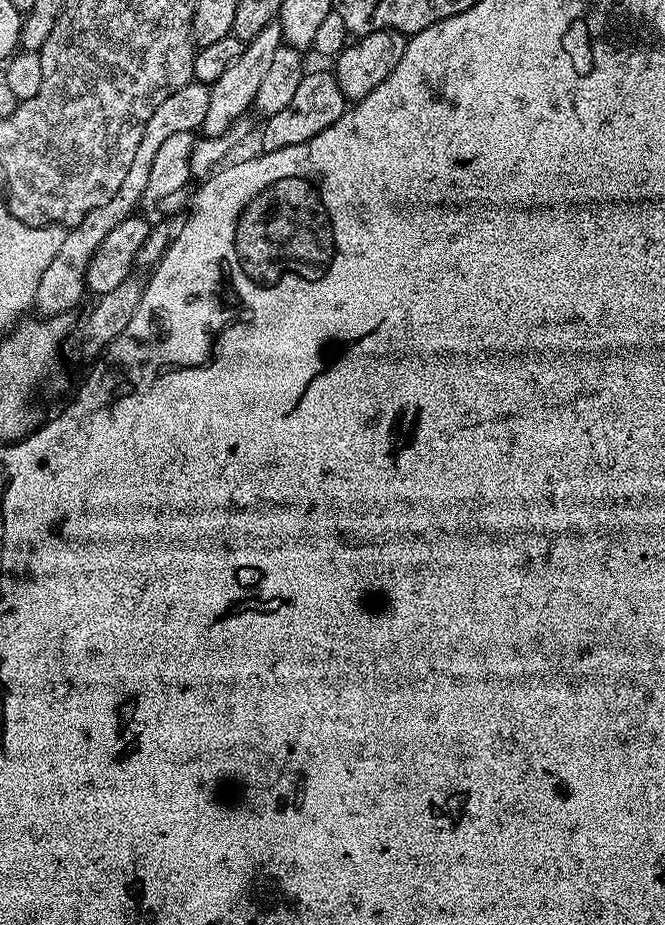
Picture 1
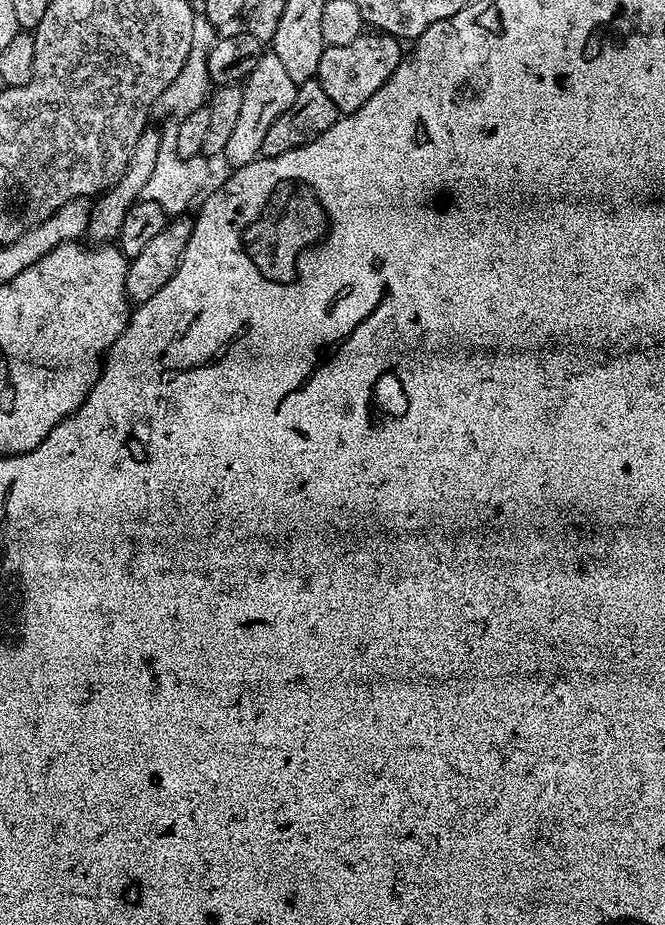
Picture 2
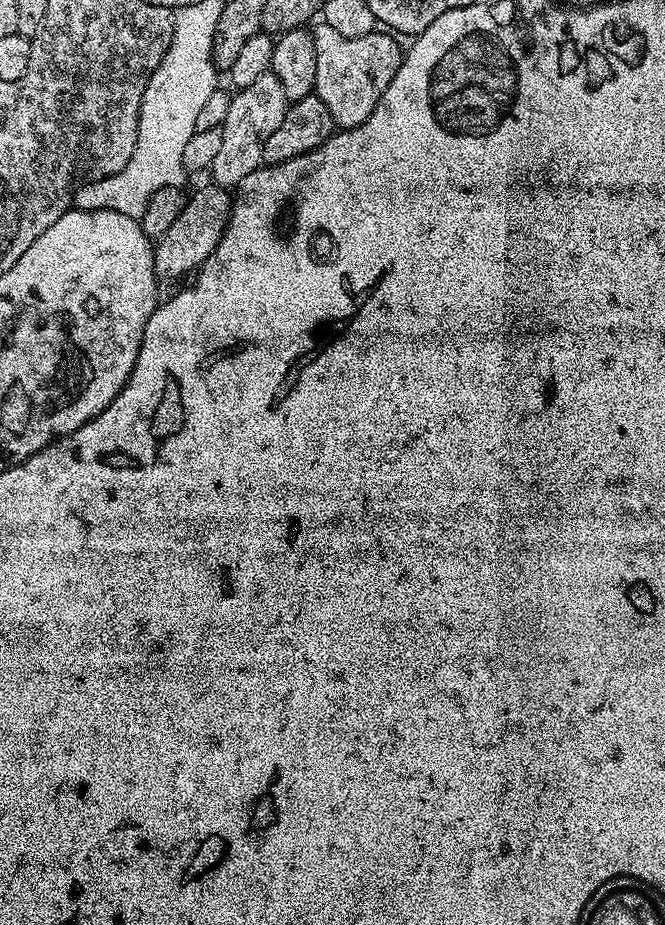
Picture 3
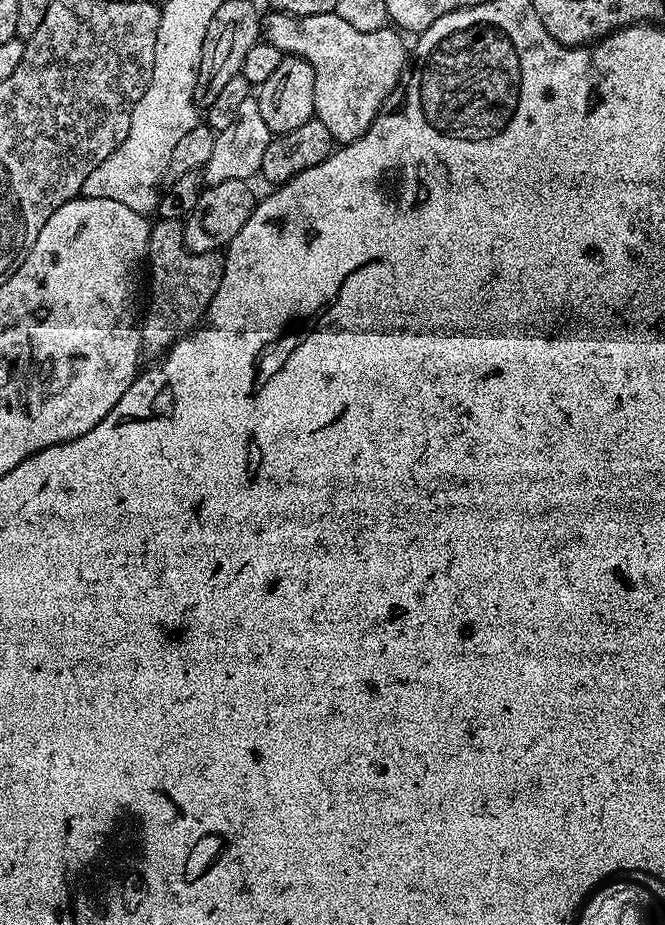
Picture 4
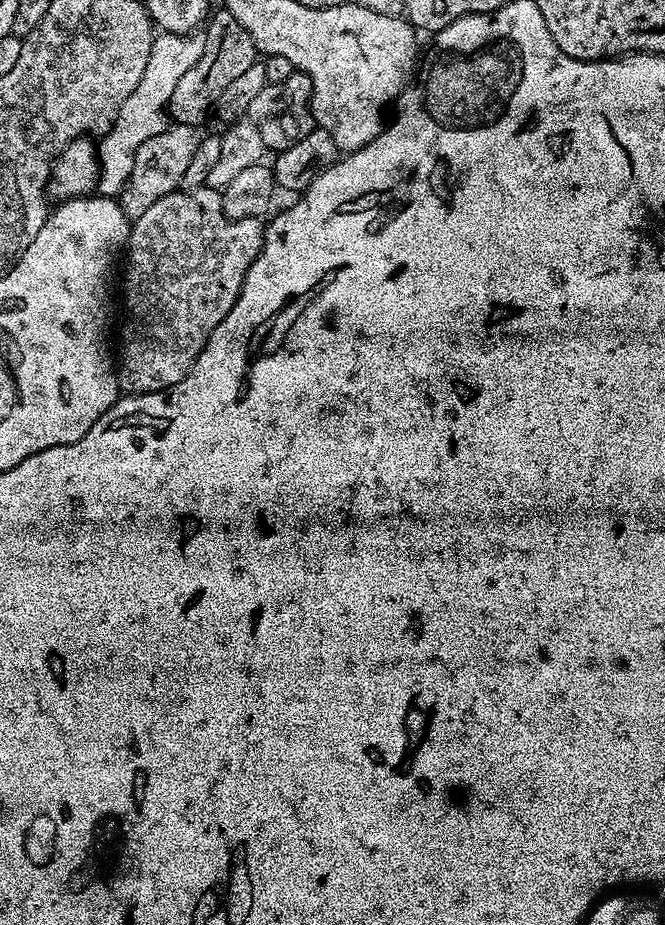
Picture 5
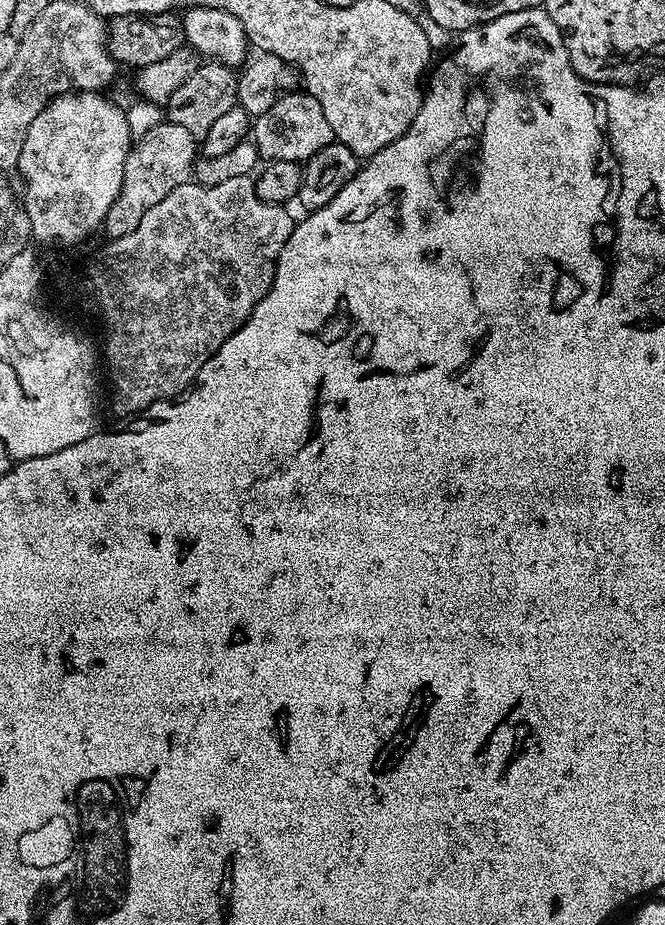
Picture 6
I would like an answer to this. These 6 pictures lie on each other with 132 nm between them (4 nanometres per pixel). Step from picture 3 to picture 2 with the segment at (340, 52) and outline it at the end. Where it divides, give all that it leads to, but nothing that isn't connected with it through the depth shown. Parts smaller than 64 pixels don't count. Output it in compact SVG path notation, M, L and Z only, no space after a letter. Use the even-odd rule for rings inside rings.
M362 34L347 46L327 46L318 62L316 79L342 114L358 110L394 74L402 59L401 41L387 34Z

